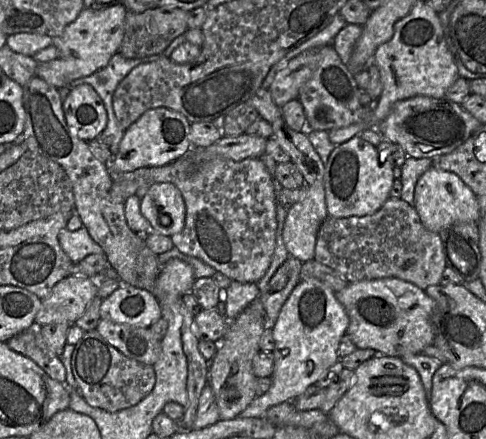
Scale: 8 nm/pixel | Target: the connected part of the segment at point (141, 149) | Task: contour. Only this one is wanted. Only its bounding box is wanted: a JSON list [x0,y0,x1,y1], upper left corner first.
[110,107,192,172]

